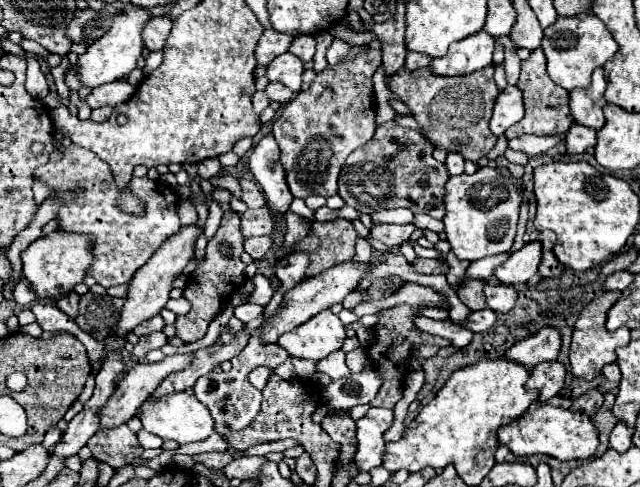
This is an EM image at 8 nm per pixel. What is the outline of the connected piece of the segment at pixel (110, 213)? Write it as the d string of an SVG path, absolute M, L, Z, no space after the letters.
M70 145L70 149L62 155L58 163L46 163L34 171L36 177L40 177L48 187L54 189L54 193L62 193L68 189L82 187L84 193L76 197L76 201L56 215L60 219L62 231L76 231L76 233L88 233L98 243L94 243L96 251L96 263L88 269L90 275L102 285L102 287L114 287L122 283L130 283L134 273L152 257L152 253L164 243L164 239L180 229L180 217L176 213L176 193L164 185L162 181L150 181L148 177L134 177L128 183L128 191L132 191L134 197L138 197L144 205L142 215L128 215L120 209L118 203L118 185L112 177L112 171L108 163L104 163L96 153Z

